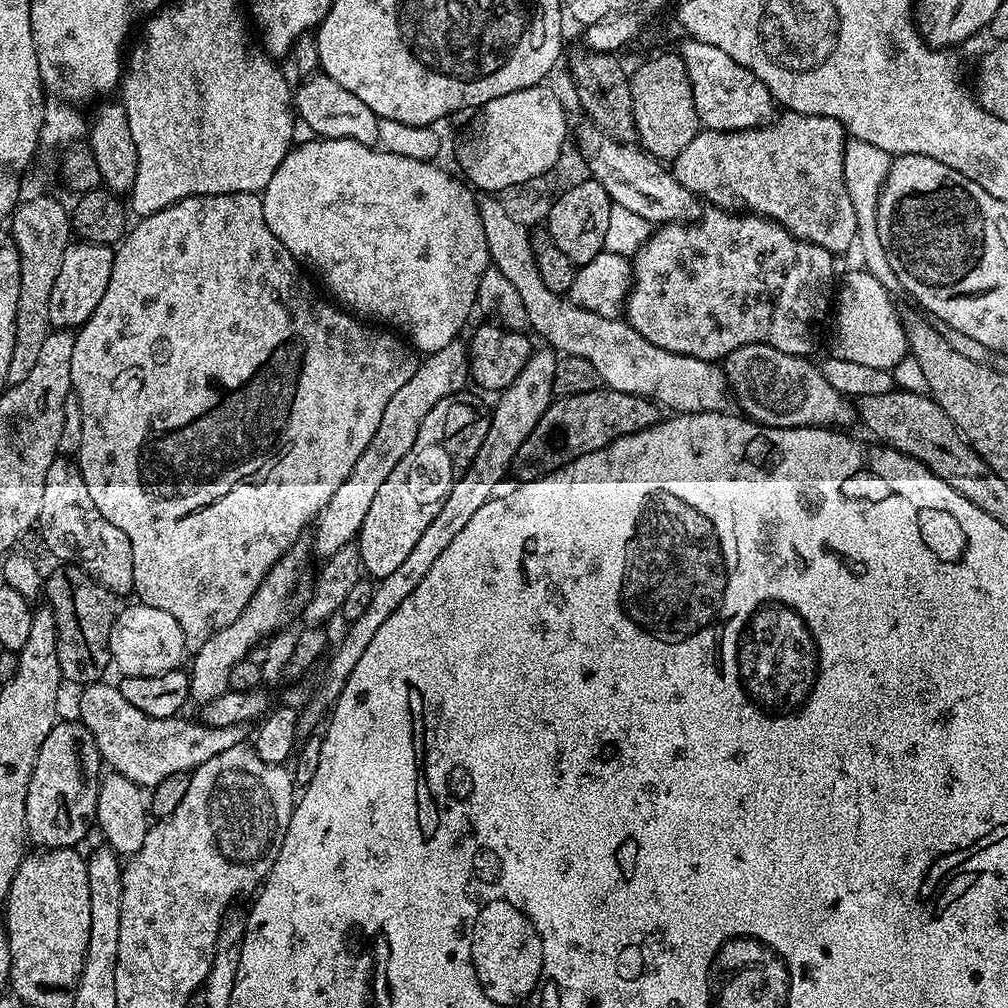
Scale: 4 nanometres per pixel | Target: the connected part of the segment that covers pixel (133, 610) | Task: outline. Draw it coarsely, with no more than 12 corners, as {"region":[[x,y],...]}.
{"region":[[139,602],[117,611],[112,664],[121,677],[183,665],[174,614]]}

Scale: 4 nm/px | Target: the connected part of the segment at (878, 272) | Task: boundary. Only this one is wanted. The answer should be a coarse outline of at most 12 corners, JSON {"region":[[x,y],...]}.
{"region":[[849,139],[844,177],[863,269],[901,289],[877,232],[888,152]]}

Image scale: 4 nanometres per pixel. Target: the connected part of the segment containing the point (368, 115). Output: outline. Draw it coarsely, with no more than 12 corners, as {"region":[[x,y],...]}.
{"region":[[329,76],[295,89],[311,135],[377,143],[381,121]]}

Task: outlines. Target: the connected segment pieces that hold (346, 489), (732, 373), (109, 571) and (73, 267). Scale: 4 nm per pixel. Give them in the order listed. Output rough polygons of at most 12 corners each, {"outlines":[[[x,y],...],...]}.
{"outlines":[[[442,346],[386,402],[346,482],[318,513],[315,555],[359,537],[422,418],[469,383],[468,349]],[[747,344],[722,361],[766,428],[856,424],[807,356]],[[79,463],[46,470],[39,528],[57,561],[117,598],[134,554],[102,518]],[[72,242],[62,254],[50,322],[76,330],[102,302],[115,251]]]}

